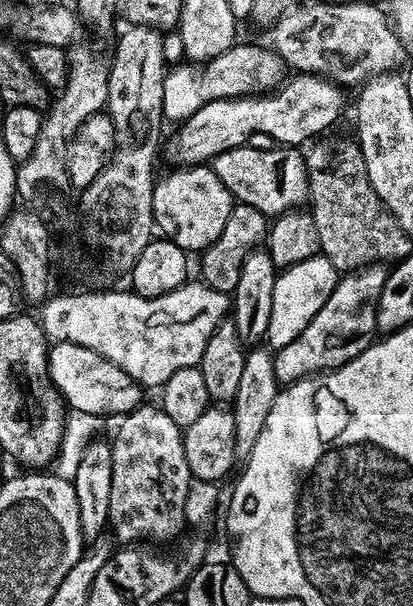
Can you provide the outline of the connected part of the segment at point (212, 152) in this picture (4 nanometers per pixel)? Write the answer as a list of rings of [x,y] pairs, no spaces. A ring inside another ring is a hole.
[[[300,73],[287,78],[267,95],[226,97],[206,103],[177,128],[166,153],[176,167],[203,165],[239,145],[249,144],[252,137],[269,137],[280,147],[300,147],[303,141],[319,138],[344,109],[345,90],[328,78],[314,73]],[[292,77],[292,78],[291,78]],[[320,133],[320,134],[319,134]],[[312,137],[312,138],[311,138]]]

